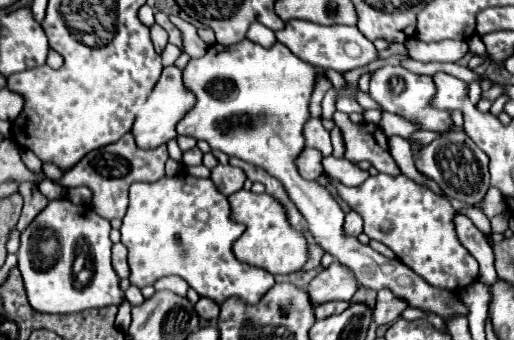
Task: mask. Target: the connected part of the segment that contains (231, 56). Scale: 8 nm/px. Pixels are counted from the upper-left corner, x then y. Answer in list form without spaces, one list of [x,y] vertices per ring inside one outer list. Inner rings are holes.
[[[242,40],[240,44],[234,46],[222,46],[222,44],[214,44],[208,48],[206,56],[190,60],[190,64],[184,68],[184,82],[186,86],[196,94],[198,102],[192,108],[192,112],[188,112],[188,116],[184,116],[184,120],[180,120],[178,124],[178,134],[182,136],[200,136],[196,140],[206,140],[210,144],[210,148],[218,148],[228,156],[236,156],[242,158],[250,164],[256,164],[260,168],[266,168],[268,174],[272,174],[274,178],[278,178],[282,182],[282,186],[288,192],[288,198],[292,200],[292,204],[298,208],[298,212],[302,214],[306,228],[310,232],[310,236],[314,238],[314,242],[328,254],[332,254],[338,262],[346,264],[354,276],[358,278],[358,282],[370,290],[382,290],[388,288],[396,298],[406,300],[408,306],[412,308],[420,308],[424,312],[432,312],[438,314],[444,322],[454,318],[454,316],[468,316],[468,308],[464,306],[464,302],[460,300],[458,294],[430,286],[422,276],[418,276],[412,268],[408,268],[406,264],[402,264],[396,258],[386,258],[380,252],[372,250],[370,246],[358,242],[356,236],[346,236],[344,232],[344,212],[338,204],[338,200],[328,192],[328,188],[324,188],[318,182],[308,182],[298,174],[296,168],[296,158],[300,156],[300,152],[304,150],[304,124],[310,118],[310,96],[314,92],[314,84],[316,84],[316,74],[318,68],[306,64],[304,60],[296,58],[296,54],[292,54],[284,44],[276,42],[270,48],[264,48],[260,44],[254,44],[250,40]]]

